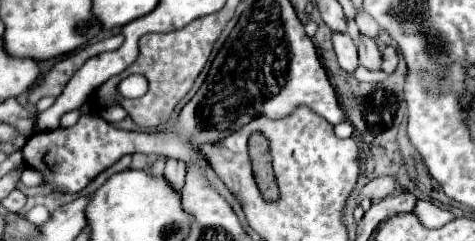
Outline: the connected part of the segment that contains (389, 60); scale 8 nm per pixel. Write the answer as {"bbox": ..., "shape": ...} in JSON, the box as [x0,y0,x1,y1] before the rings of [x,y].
{"bbox":[382,47,398,73],"shape":[[[387,47],[382,52],[382,71],[392,73],[398,66],[398,53],[395,48]]]}

